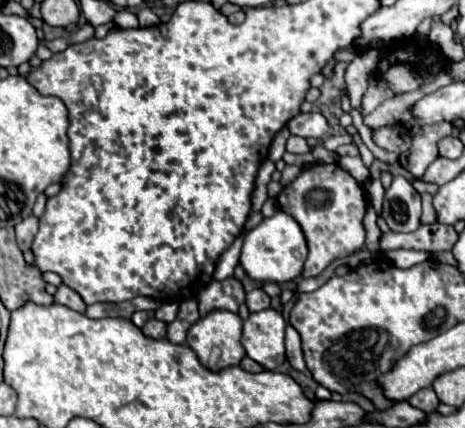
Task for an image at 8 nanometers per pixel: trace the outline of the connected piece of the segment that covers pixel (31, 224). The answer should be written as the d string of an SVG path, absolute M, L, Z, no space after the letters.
M28 216L20 224L16 224L16 240L18 240L18 246L22 250L28 250L32 246L36 230L38 230L38 218L36 216Z

